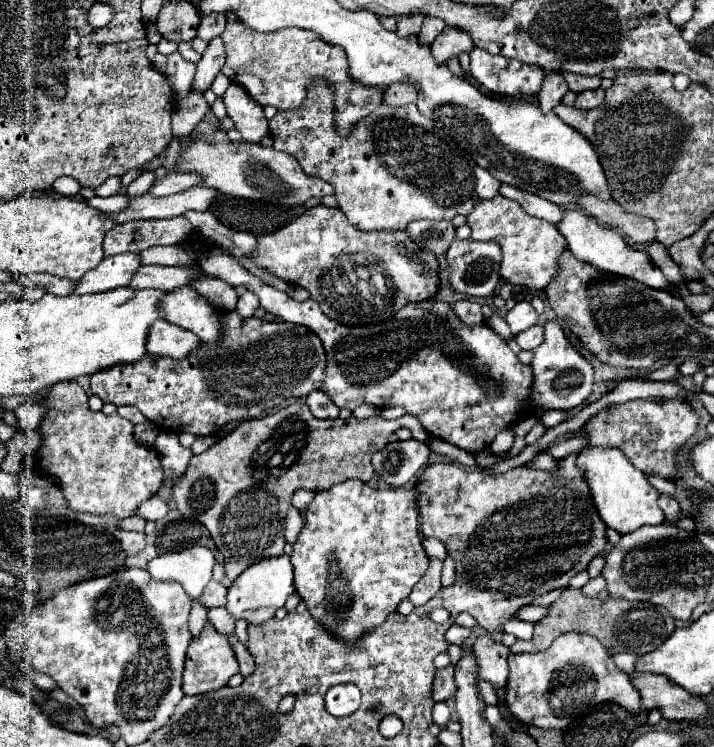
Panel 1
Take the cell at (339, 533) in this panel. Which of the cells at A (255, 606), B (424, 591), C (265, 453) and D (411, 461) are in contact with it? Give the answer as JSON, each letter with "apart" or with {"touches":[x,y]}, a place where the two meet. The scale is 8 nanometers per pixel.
{"A":{"touches":[292,573]},"B":{"touches":[417,583]},"C":{"touches":[342,482]},"D":{"touches":[395,487]}}

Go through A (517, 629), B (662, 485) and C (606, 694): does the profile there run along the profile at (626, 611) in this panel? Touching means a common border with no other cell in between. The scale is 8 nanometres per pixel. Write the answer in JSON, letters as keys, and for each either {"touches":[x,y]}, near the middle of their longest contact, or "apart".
{"A":{"touches":[531,637]},"B":"apart","C":{"touches":[562,634]}}

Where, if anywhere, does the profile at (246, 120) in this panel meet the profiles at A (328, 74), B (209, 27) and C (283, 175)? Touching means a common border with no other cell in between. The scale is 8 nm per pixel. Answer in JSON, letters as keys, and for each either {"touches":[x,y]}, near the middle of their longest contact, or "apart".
{"A":{"touches":[248,94]},"B":"apart","C":{"touches":[252,142]}}

